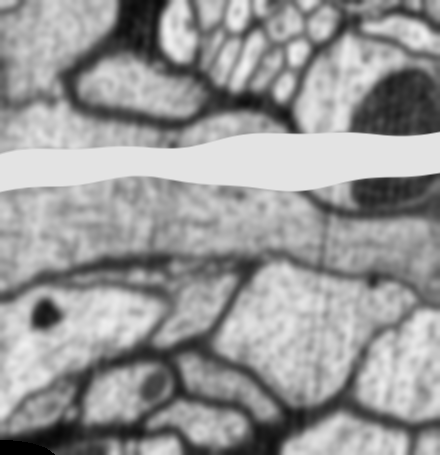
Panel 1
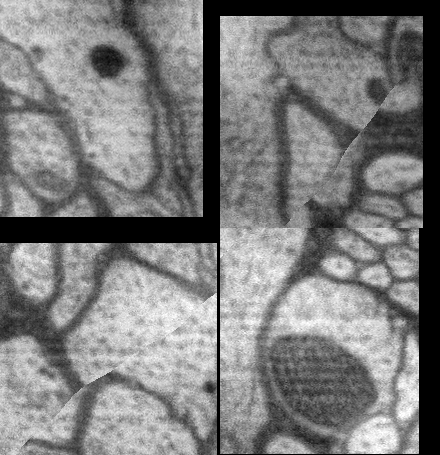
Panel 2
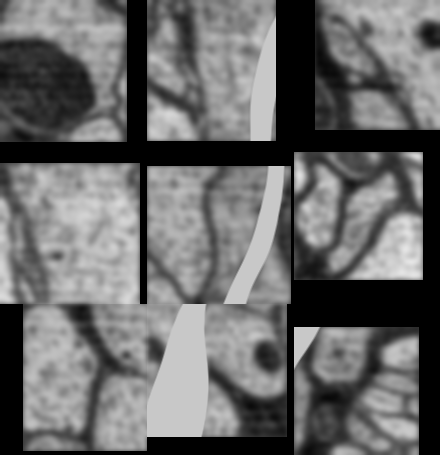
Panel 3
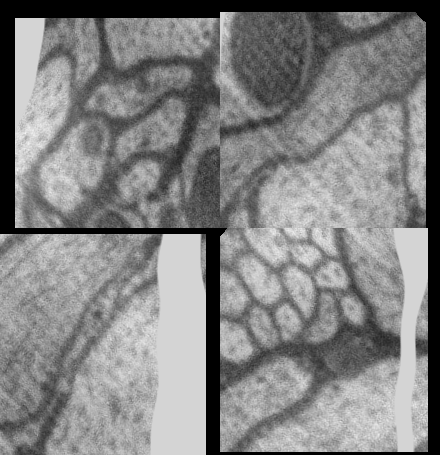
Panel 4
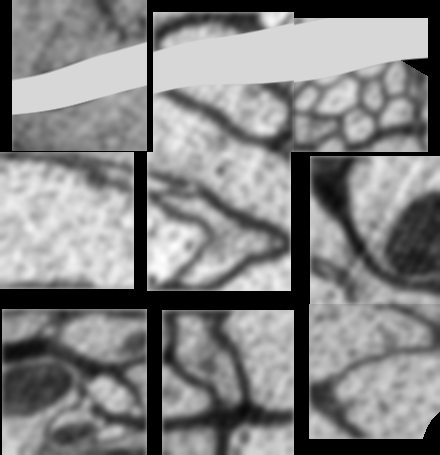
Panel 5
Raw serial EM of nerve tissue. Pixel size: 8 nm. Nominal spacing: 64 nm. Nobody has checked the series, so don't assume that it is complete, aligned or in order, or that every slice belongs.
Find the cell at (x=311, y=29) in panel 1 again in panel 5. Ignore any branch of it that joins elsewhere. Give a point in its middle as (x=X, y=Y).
(x=402, y=111)

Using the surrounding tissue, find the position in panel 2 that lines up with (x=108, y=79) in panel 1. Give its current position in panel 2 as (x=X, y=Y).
(x=301, y=129)

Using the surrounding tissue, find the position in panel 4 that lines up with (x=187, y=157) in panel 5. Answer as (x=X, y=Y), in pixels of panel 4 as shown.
(x=106, y=241)

